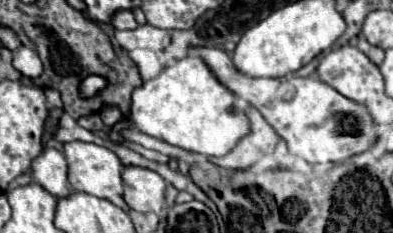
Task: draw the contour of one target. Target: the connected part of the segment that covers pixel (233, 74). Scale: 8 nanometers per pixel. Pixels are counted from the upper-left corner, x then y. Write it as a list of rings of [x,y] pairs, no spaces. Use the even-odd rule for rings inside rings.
[[[197,49],[197,53],[229,91],[259,109],[267,123],[287,141],[293,155],[303,157],[309,163],[343,161],[351,155],[367,151],[377,141],[373,121],[365,107],[347,99],[323,81],[311,81],[317,77],[283,75],[275,79],[255,79],[237,71],[231,57],[223,49]]]

